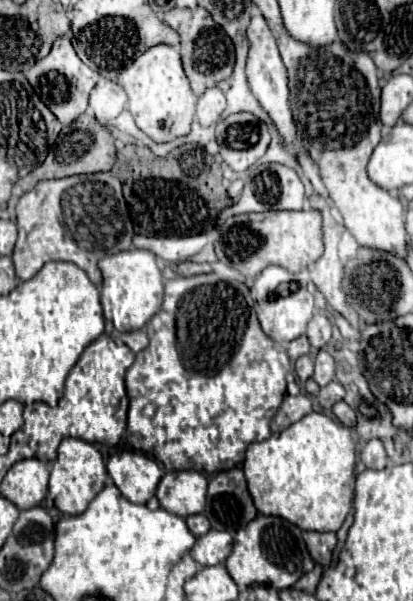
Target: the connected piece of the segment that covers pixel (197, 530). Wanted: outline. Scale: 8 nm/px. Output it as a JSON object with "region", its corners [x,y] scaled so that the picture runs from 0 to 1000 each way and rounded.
{"region":[[[494,855],[455,859],[450,862],[450,872],[455,872],[455,879],[465,882],[470,892],[489,892],[489,889],[499,889],[508,882],[508,869],[504,869],[504,862]]]}

